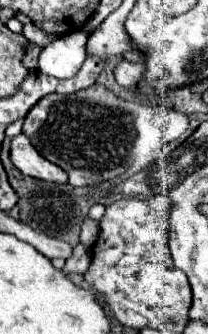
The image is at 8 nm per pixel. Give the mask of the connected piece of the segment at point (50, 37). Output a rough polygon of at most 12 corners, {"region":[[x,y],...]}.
{"region":[[25,24],[25,34],[33,44],[47,46],[61,38],[59,34],[47,34],[35,24]]}

